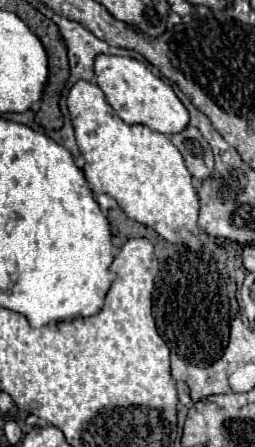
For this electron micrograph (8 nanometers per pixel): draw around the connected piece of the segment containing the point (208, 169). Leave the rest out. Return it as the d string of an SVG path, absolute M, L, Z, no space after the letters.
M188 126L184 132L172 134L170 140L182 152L186 168L190 170L194 180L196 182L208 180L214 170L214 154L210 144L202 138L202 134L194 126Z

